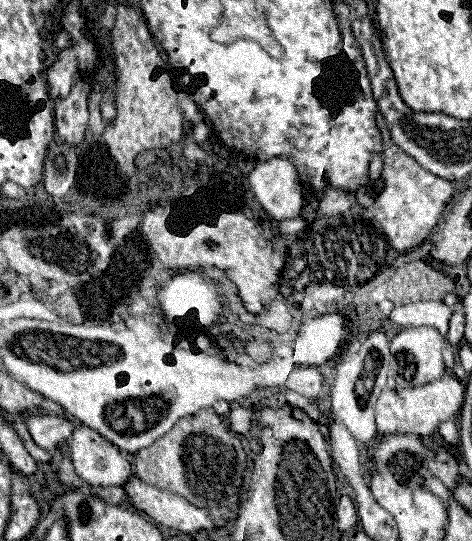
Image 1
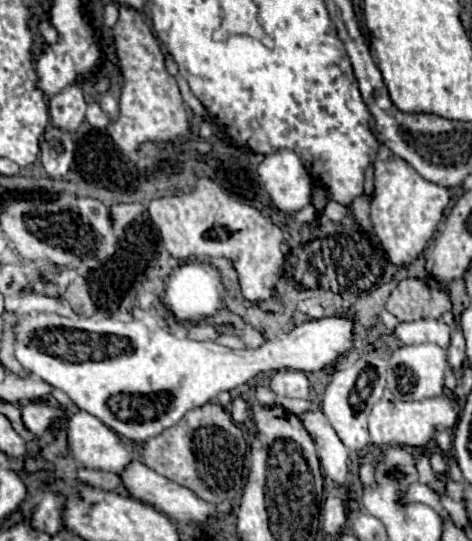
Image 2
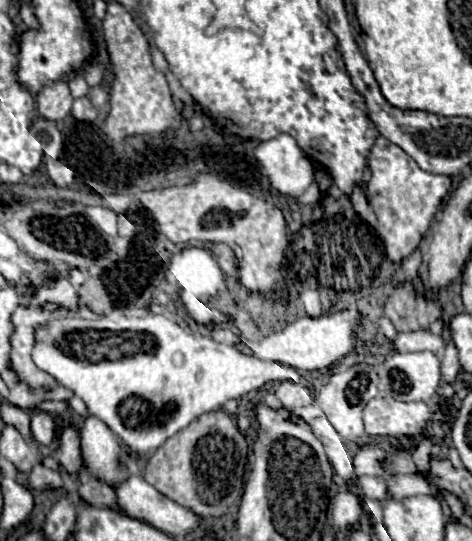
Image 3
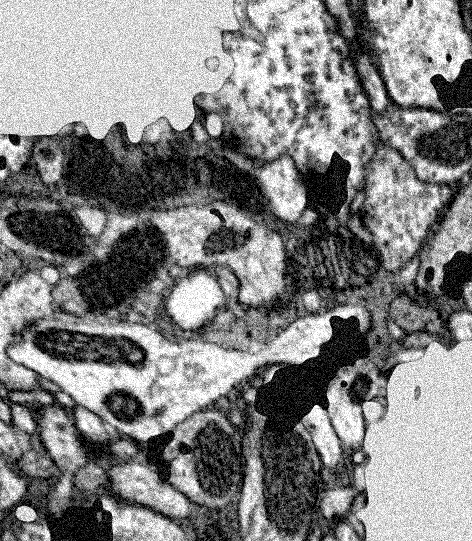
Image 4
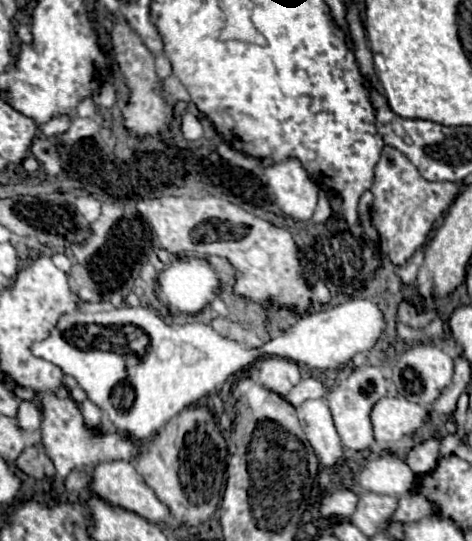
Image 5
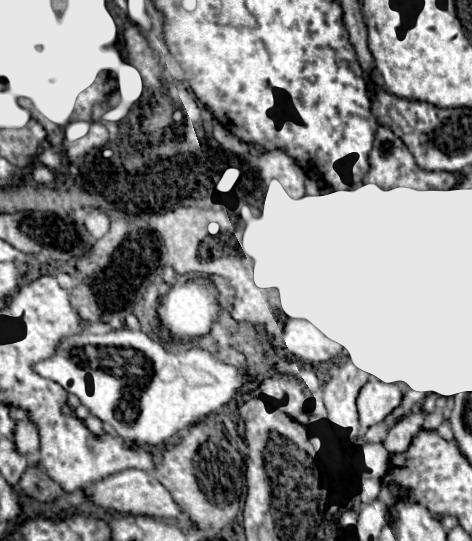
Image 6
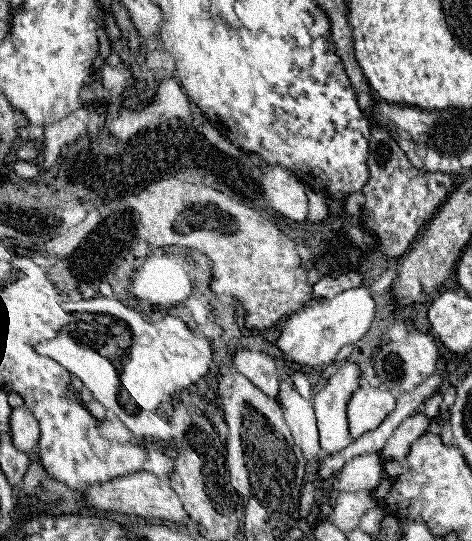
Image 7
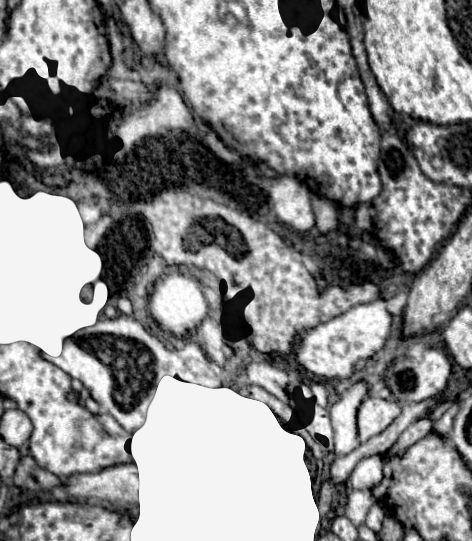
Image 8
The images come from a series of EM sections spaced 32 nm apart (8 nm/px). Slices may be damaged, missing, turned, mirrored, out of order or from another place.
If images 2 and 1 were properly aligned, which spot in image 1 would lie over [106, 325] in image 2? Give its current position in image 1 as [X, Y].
[95, 331]

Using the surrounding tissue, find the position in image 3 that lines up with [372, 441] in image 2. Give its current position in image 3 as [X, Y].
[368, 433]

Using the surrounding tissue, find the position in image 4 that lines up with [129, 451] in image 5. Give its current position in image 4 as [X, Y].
[139, 451]

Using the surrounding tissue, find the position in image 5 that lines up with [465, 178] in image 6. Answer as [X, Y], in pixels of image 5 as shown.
[469, 186]

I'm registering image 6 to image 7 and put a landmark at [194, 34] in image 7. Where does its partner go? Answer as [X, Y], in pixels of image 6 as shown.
[202, 37]

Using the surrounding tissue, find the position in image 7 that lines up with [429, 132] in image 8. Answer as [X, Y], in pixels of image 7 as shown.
[417, 119]

